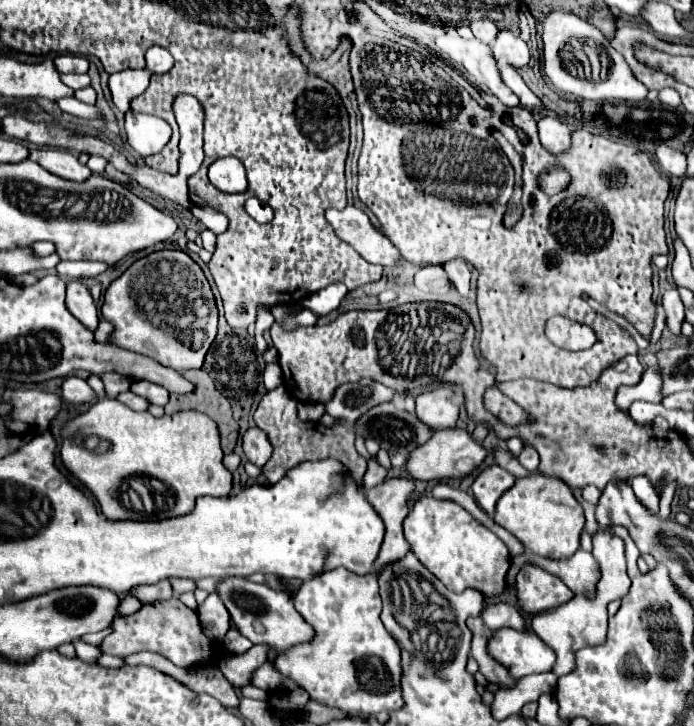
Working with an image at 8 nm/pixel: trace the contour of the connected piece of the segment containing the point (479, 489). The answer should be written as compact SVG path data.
M490 465L490 467L484 467L480 471L480 475L474 479L472 493L478 501L478 505L490 517L494 517L498 499L504 495L504 491L508 491L514 485L514 481L516 481L516 477L512 473L508 473L506 469L498 467L498 465Z

